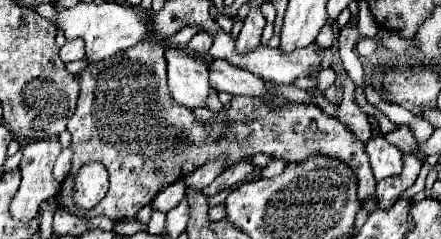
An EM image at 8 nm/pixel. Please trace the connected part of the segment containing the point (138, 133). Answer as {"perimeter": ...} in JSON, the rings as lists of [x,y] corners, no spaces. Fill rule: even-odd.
{"perimeter":[[[142,40],[102,62],[88,60],[86,68],[76,74],[76,80],[80,84],[78,106],[66,126],[72,136],[72,168],[56,194],[56,202],[80,218],[106,216],[114,222],[134,218],[140,208],[152,202],[156,192],[192,174],[206,162],[224,156],[224,166],[230,168],[258,152],[286,162],[300,162],[310,154],[336,156],[356,172],[362,202],[376,194],[376,180],[364,144],[346,126],[314,104],[234,96],[230,104],[222,106],[216,118],[206,122],[196,120],[194,112],[176,104],[168,92],[166,58],[160,42]],[[92,160],[104,162],[110,174],[110,190],[94,210],[82,210],[72,204],[72,184],[80,166]]]}

